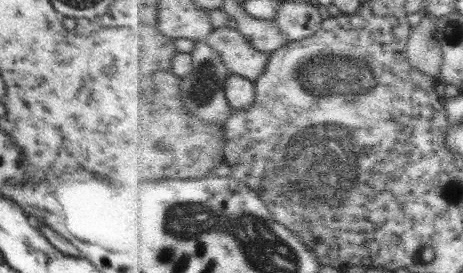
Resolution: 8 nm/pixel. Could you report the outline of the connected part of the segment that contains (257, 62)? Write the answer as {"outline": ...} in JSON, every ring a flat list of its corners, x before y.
{"outline":[[228,25,217,28,205,41,220,52,233,73,250,80,260,79,270,64,270,53,253,47,252,42,249,42,249,38,238,27]]}

